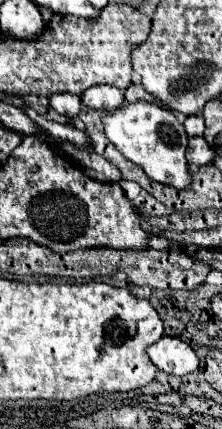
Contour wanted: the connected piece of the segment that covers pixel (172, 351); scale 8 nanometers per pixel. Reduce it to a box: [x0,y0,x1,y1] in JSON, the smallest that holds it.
[147,336,199,376]

